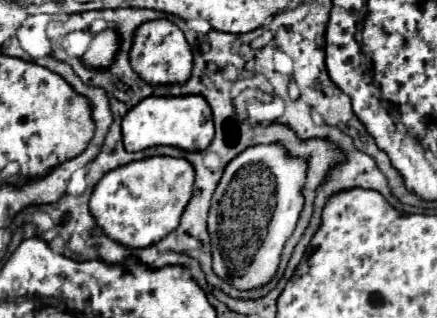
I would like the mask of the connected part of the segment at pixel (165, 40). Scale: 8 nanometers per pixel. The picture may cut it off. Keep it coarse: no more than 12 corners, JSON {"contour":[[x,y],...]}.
{"contour":[[170,20],[136,30],[132,68],[148,84],[188,80],[192,52]]}

